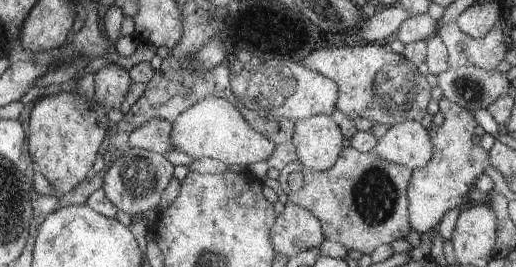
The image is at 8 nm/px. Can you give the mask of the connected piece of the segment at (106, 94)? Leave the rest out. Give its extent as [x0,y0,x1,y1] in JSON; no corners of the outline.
[94,63,134,109]

